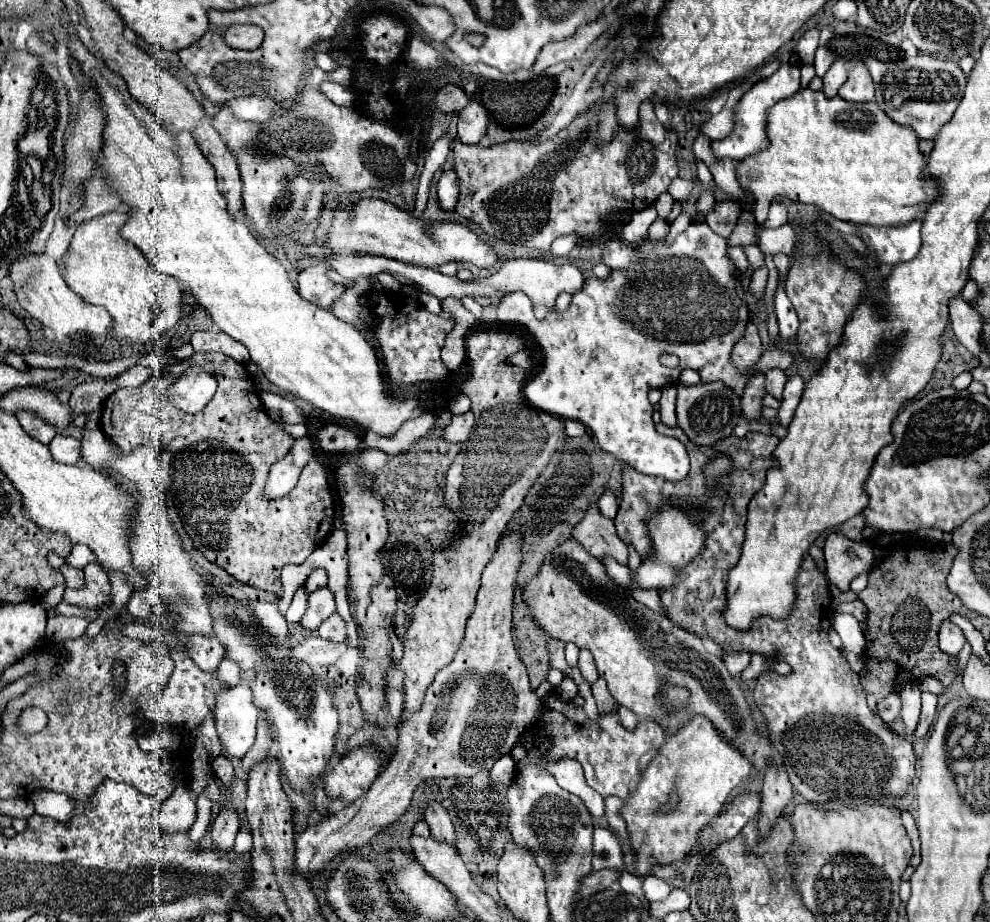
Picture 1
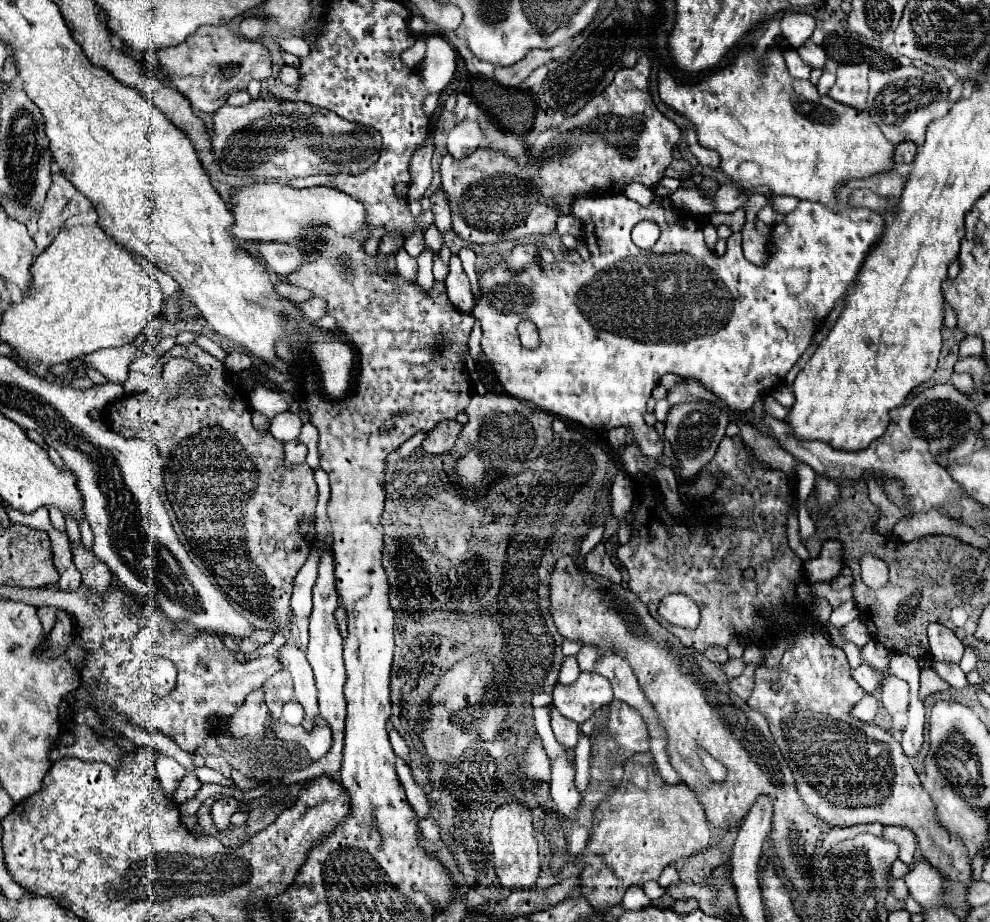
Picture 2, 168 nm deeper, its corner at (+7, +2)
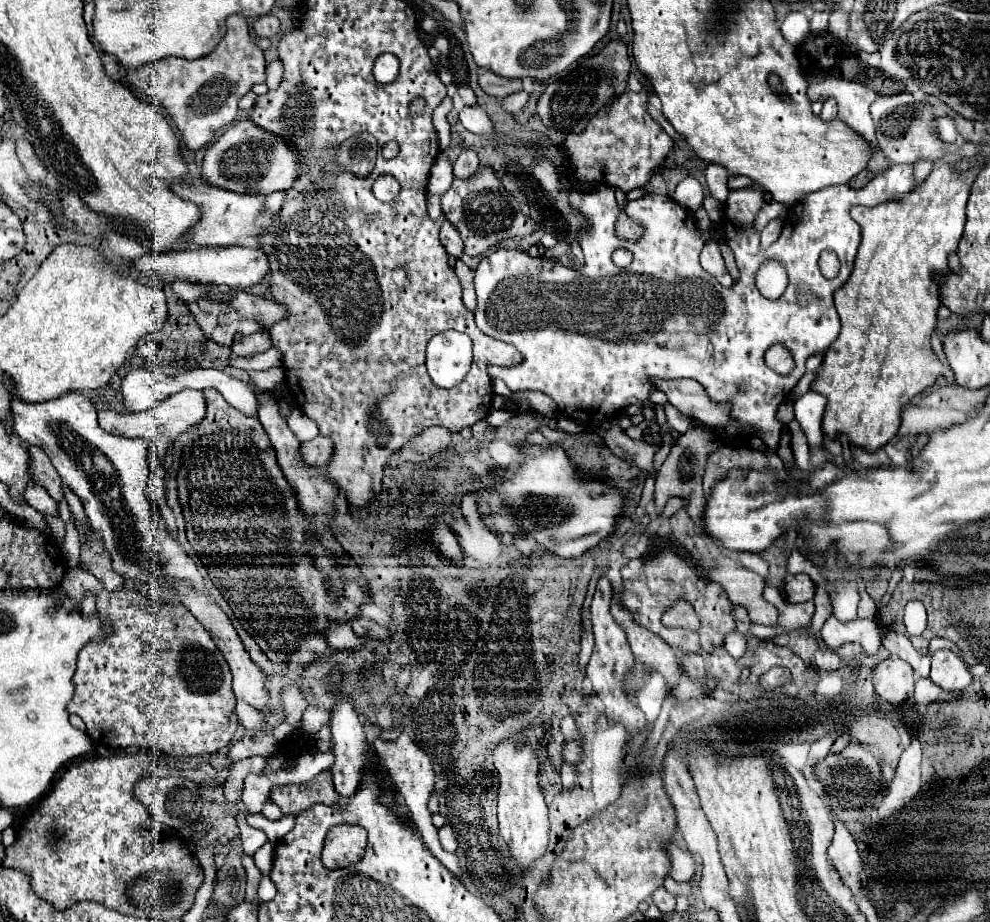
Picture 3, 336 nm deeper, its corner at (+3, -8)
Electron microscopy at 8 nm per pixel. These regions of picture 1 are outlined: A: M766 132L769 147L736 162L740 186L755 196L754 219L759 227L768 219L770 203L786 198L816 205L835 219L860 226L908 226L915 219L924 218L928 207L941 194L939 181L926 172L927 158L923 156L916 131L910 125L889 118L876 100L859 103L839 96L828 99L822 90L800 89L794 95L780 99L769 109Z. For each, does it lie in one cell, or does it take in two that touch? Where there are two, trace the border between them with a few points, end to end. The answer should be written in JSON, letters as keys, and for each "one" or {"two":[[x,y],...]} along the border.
{"A":"one"}

